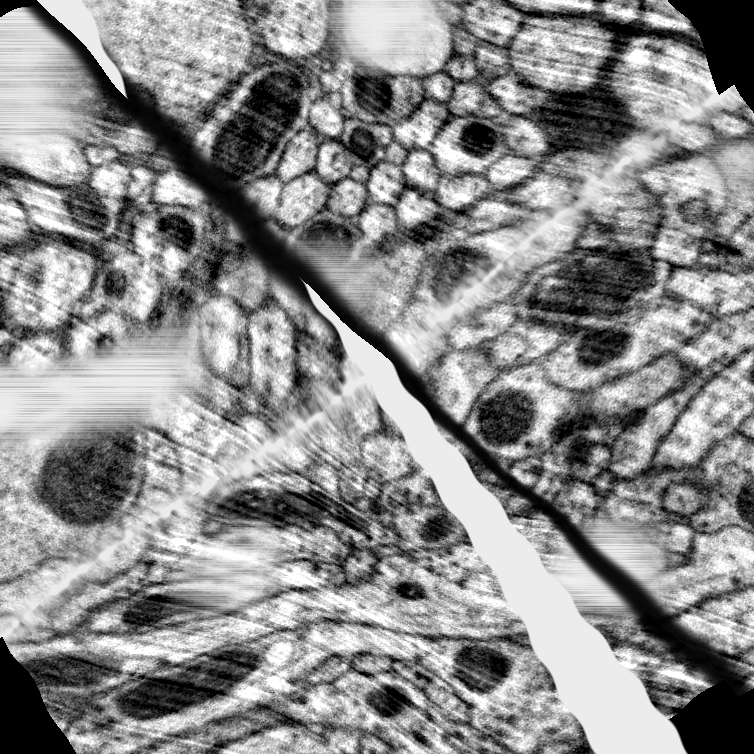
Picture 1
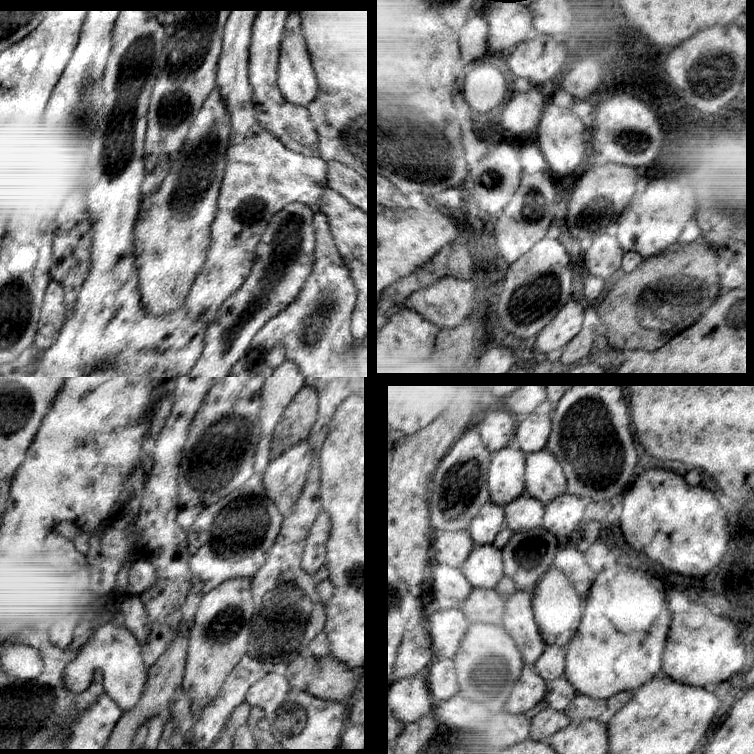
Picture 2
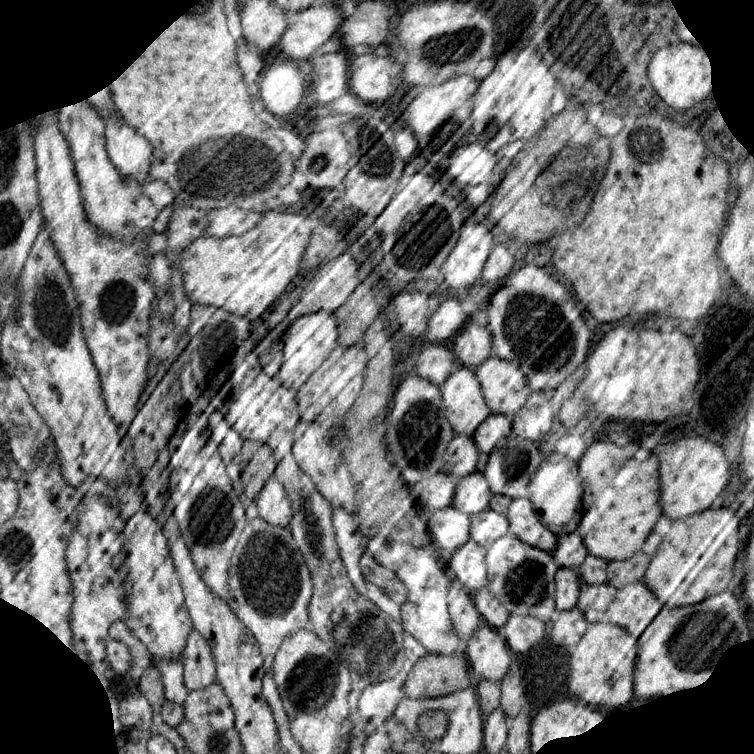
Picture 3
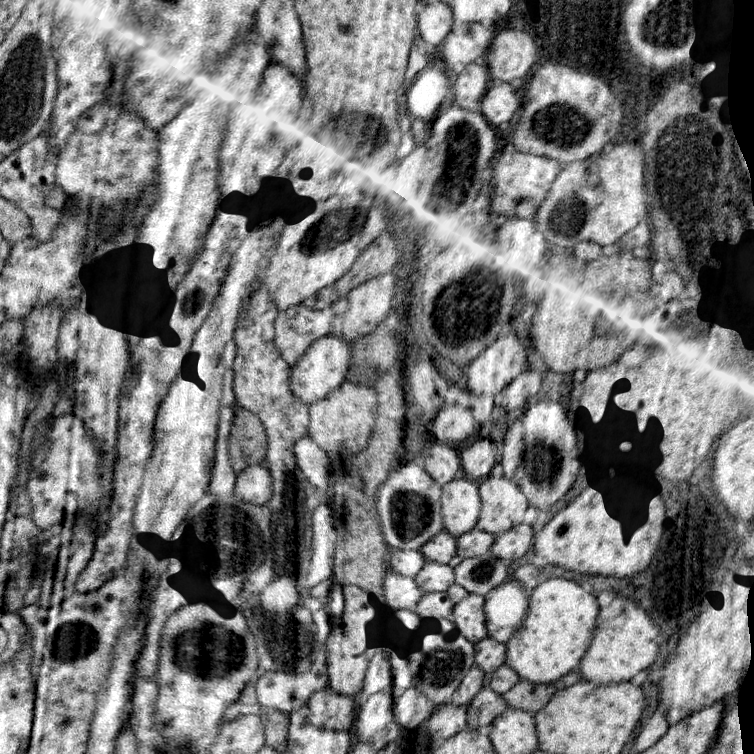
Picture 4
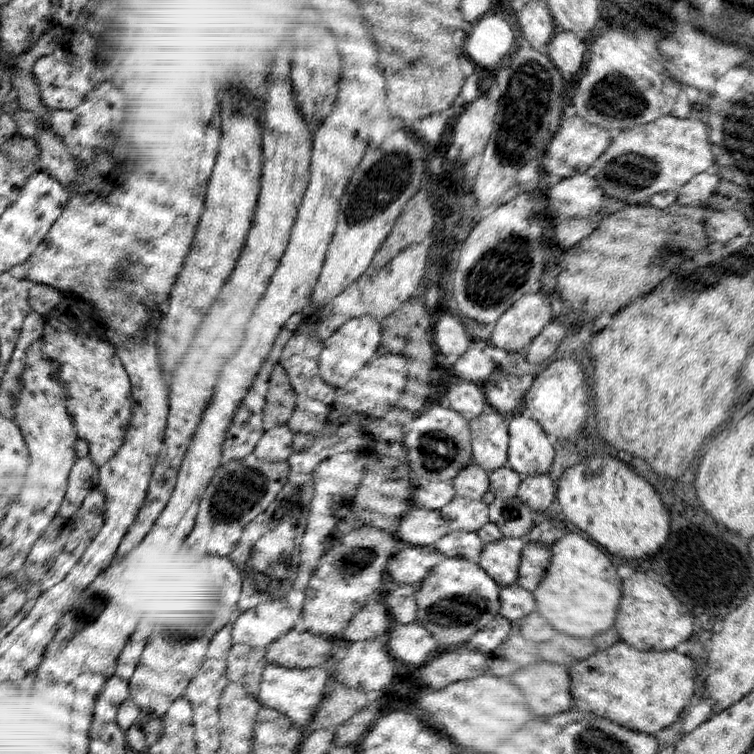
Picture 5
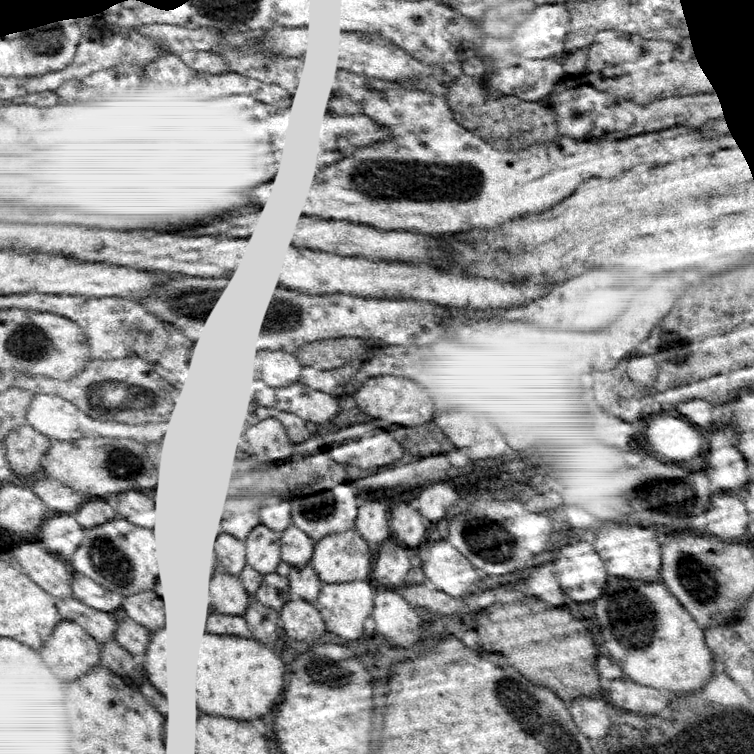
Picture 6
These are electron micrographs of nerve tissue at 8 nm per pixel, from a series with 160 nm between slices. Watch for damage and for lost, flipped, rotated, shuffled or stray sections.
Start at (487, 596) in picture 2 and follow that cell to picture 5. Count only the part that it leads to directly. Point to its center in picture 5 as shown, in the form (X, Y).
(456, 544)

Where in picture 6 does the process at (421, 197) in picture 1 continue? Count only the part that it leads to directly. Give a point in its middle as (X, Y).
(240, 516)

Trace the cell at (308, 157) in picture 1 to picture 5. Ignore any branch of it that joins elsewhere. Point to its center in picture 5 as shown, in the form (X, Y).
(529, 449)

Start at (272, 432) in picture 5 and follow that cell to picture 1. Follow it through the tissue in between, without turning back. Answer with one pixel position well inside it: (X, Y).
(443, 399)

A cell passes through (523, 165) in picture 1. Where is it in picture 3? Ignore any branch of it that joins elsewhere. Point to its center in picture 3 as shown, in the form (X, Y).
(495, 614)

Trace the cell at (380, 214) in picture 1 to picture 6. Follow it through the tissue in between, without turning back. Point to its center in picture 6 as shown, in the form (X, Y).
(275, 512)

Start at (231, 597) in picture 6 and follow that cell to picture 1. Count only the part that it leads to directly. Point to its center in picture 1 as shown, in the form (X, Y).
(418, 130)

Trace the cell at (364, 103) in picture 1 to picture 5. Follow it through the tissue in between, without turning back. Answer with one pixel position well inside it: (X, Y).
(535, 556)

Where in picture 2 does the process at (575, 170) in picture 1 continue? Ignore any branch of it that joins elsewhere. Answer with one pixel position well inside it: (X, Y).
(417, 734)

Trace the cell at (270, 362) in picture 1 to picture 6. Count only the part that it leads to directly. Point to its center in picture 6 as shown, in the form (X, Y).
(391, 399)

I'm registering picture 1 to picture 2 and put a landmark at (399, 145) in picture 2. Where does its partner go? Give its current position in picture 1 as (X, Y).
(92, 469)

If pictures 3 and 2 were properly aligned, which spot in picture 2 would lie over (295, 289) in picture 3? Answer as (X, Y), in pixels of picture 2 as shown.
(413, 283)

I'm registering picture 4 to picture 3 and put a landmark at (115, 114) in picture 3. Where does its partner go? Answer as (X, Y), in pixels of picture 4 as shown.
(288, 45)

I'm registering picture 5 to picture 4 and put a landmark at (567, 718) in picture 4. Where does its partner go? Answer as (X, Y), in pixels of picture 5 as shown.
(621, 679)

